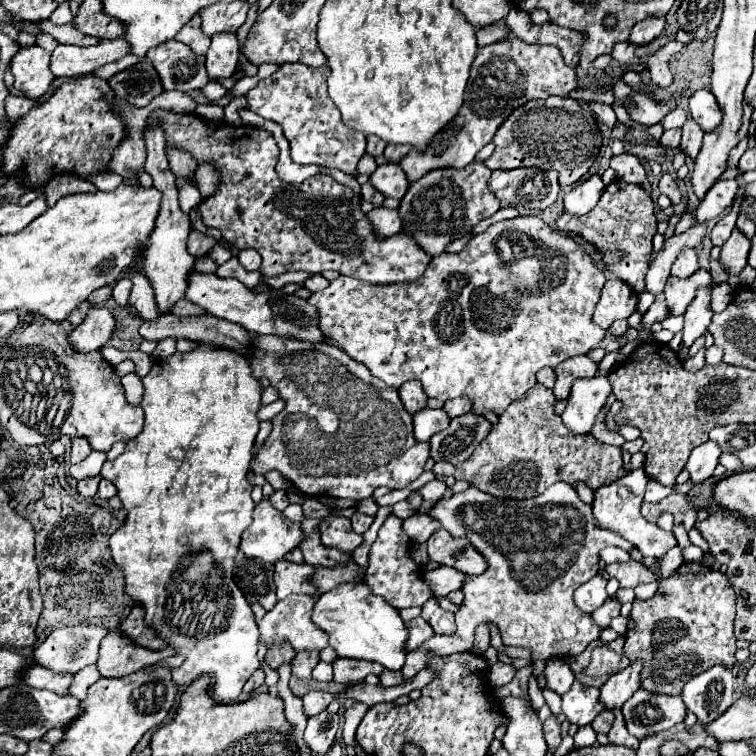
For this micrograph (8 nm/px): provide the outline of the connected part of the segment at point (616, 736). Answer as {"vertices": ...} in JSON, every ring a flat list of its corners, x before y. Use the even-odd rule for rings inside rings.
{"vertices":[[615,708,615,710,613,710,613,714,615,714,615,722,613,722,613,728,611,728,611,730,609,730,609,734,607,734,607,736,609,736,609,742,613,742,613,744,623,744,623,746,627,746,627,748,635,750,635,748,639,746,639,740,627,732,621,710,617,710,617,708]]}

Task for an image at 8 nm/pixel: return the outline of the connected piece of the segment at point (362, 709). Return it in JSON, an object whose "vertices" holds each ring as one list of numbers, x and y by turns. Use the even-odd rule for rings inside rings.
{"vertices":[[355,702,351,708,347,708,347,710,343,712,343,718,345,718,345,724,343,724,343,742,345,742,347,746,355,746,355,744,357,744,357,742,355,742,355,730,357,730,359,722,363,720,367,708,369,708,369,706,363,704,363,702]]}

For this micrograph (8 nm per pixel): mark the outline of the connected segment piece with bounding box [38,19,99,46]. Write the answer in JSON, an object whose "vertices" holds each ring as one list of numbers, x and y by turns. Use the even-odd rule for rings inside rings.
{"vertices":[[48,19,41,20,38,24,44,33,50,34,55,40,59,40,59,44,75,44,75,46,95,46,95,44,99,44,97,38,89,38,89,36,81,34,79,30,75,32,73,24,57,26]]}

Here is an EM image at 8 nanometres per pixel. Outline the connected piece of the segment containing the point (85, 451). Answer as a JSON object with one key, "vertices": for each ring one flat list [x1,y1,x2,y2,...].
{"vertices":[[73,438,71,440,71,464,79,464,81,460,85,460,91,452,91,446,89,442,85,442,83,438]]}

